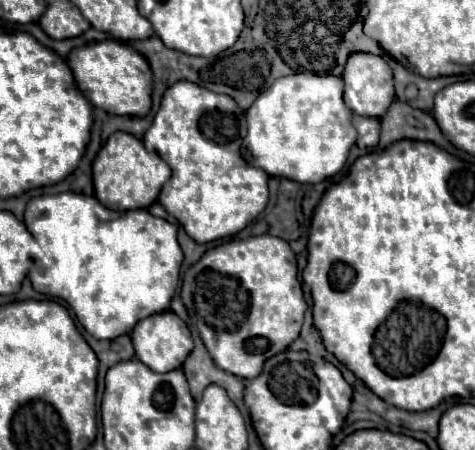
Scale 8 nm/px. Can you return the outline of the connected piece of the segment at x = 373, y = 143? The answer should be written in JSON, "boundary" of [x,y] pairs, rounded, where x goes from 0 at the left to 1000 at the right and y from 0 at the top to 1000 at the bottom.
{"boundary":[[[741,258],[741,280],[754,293],[754,311],[762,329],[792,329],[796,324],[796,302],[800,302],[800,271],[796,262],[775,262],[775,258]]]}

